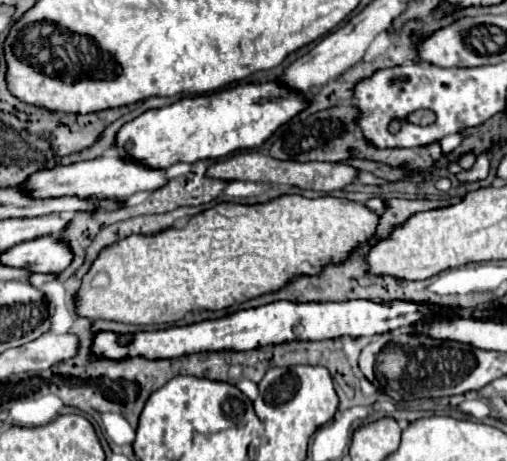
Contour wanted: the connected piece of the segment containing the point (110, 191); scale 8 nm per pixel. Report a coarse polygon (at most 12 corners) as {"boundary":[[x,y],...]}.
{"boundary":[[117,149],[29,175],[33,199],[127,199],[167,183]]}

